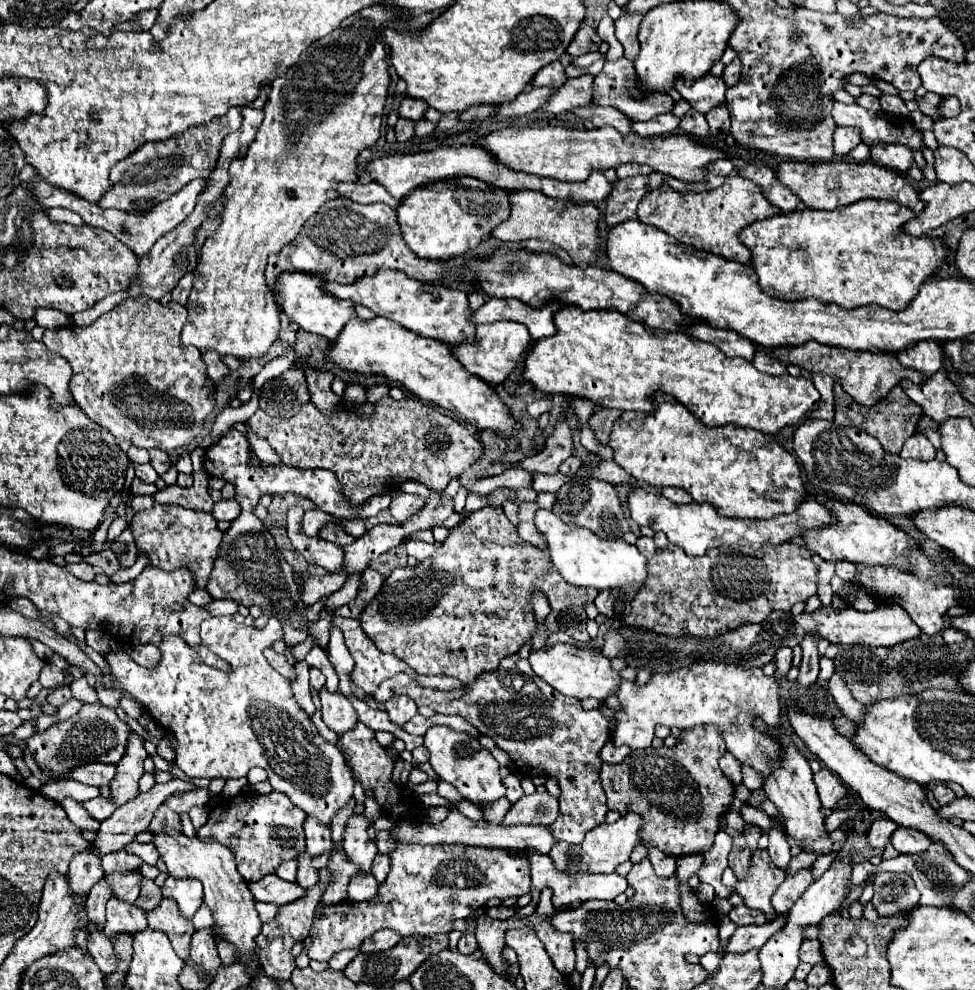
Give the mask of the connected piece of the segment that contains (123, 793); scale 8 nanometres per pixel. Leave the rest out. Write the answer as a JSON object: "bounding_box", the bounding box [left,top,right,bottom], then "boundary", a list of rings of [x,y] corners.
{"bounding_box":[107,733,147,807],"boundary":[[[131,733],[125,757],[117,763],[117,777],[113,777],[109,785],[111,795],[107,799],[113,805],[121,807],[139,795],[139,779],[145,773],[143,771],[145,757],[147,757],[147,751],[143,749],[143,739],[137,733]]]}

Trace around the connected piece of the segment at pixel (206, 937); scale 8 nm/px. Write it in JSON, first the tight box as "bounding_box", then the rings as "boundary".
{"bounding_box":[191,927,221,973],"boundary":[[[211,927],[209,929],[199,929],[193,933],[193,939],[191,939],[191,959],[203,967],[207,973],[211,971],[211,967],[221,967],[221,959],[217,955],[217,949],[215,949],[215,937],[213,937],[213,931]]]}

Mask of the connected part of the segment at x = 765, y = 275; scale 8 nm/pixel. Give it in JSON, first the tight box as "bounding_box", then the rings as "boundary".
{"bounding_box":[739,199,947,311],"boundary":[[[861,199],[849,207],[837,207],[833,211],[803,209],[793,213],[781,213],[757,221],[739,233],[745,247],[751,249],[751,269],[759,277],[759,285],[765,293],[781,299],[807,299],[815,297],[825,303],[837,303],[845,309],[877,303],[881,307],[901,311],[917,295],[921,283],[929,281],[943,259],[947,257],[947,245],[941,239],[911,237],[903,231],[903,225],[911,221],[915,213],[899,203]]]}

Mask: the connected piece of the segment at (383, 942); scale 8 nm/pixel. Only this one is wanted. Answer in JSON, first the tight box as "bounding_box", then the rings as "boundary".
{"bounding_box":[361,929,401,953],"boundary":[[[383,929],[383,931],[377,931],[373,937],[365,939],[363,945],[361,945],[361,951],[363,951],[363,953],[385,951],[385,949],[395,947],[399,941],[401,941],[401,935],[399,935],[397,931],[393,931],[393,929]]]}

